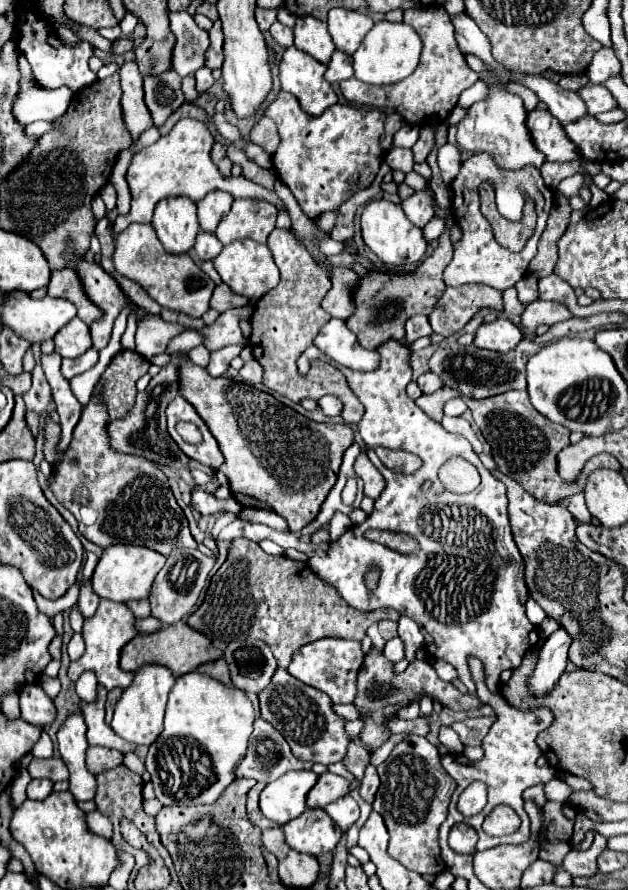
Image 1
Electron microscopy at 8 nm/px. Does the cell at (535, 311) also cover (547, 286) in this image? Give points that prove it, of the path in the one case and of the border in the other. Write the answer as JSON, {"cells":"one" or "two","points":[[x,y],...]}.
{"cells":"two","points":[[538,299],[552,299],[566,303],[569,306],[569,309],[571,309],[572,314]]}

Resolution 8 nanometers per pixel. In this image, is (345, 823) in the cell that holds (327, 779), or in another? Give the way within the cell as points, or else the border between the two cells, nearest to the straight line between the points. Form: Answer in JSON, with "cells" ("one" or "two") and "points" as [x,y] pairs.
{"cells":"two","points":[[324,809],[330,802],[334,802],[334,800],[338,800],[338,798],[347,796],[350,793]]}

